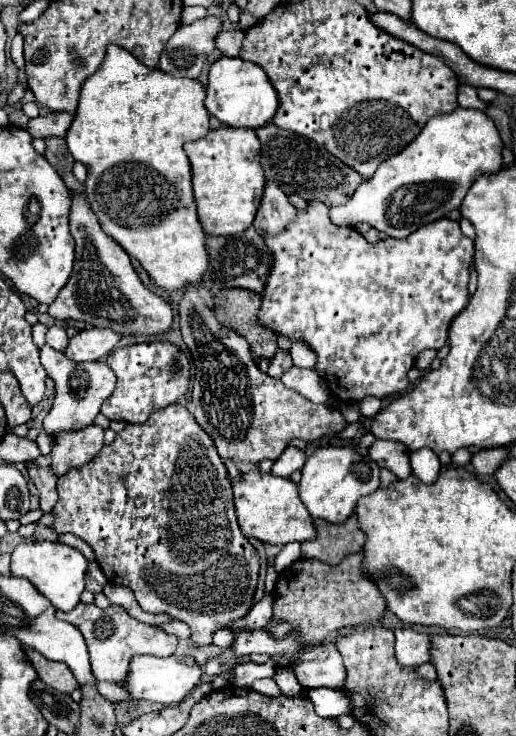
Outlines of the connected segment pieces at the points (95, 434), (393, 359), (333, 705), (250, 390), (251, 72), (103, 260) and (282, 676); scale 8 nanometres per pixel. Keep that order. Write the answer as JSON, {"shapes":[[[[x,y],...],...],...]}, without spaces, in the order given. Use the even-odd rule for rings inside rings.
{"shapes":[[[[86,426],[82,430],[58,432],[52,448],[52,470],[56,476],[66,474],[70,468],[78,468],[90,462],[104,446],[104,430],[100,426]]],[[[308,202],[306,210],[296,210],[296,218],[280,234],[264,234],[264,242],[272,254],[272,264],[258,318],[272,332],[308,344],[316,354],[314,370],[328,382],[330,394],[342,402],[404,392],[408,388],[406,374],[416,356],[426,348],[438,350],[446,344],[450,322],[470,300],[468,278],[474,266],[474,240],[464,236],[458,222],[448,218],[428,222],[408,238],[386,238],[370,244],[358,230],[334,224],[324,202]]],[[[314,688],[306,692],[306,698],[314,702],[314,710],[322,718],[336,718],[340,714],[352,714],[352,704],[342,690],[330,688]]],[[[186,286],[178,312],[182,336],[196,366],[190,410],[202,430],[214,440],[222,460],[238,458],[254,464],[266,458],[276,460],[292,438],[312,442],[326,434],[338,434],[346,426],[338,410],[314,404],[286,388],[278,378],[260,372],[248,342],[216,320],[214,312],[198,296],[198,286]]],[[[222,56],[210,66],[208,72],[206,108],[226,126],[256,130],[272,120],[274,110],[278,110],[278,94],[274,92],[266,72],[260,66],[256,66],[254,62],[246,62],[242,58]]],[[[84,194],[72,196],[70,232],[76,242],[74,272],[58,298],[48,306],[48,314],[56,320],[80,320],[88,326],[110,328],[122,336],[168,332],[172,326],[172,306],[142,284],[130,264],[130,256],[100,228]]],[[[278,668],[276,672],[278,674],[274,674],[274,682],[278,684],[278,688],[282,690],[284,696],[296,698],[296,696],[302,696],[304,694],[302,686],[298,686],[298,680],[290,672],[284,672],[284,668]]]]}

